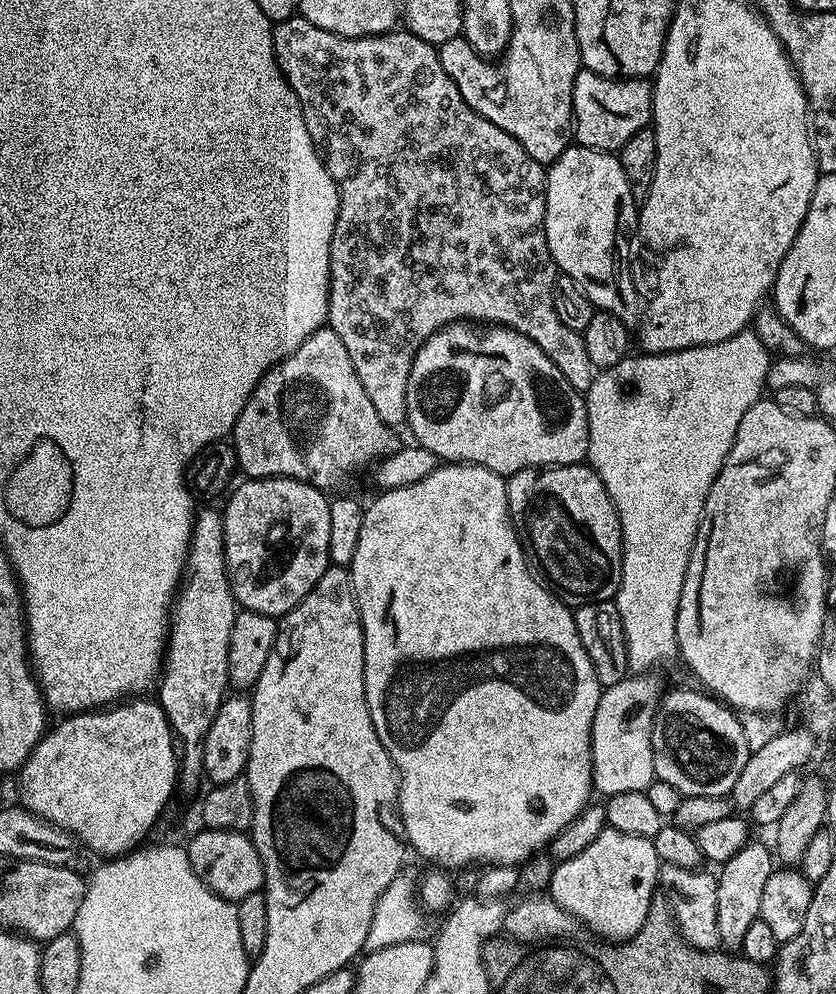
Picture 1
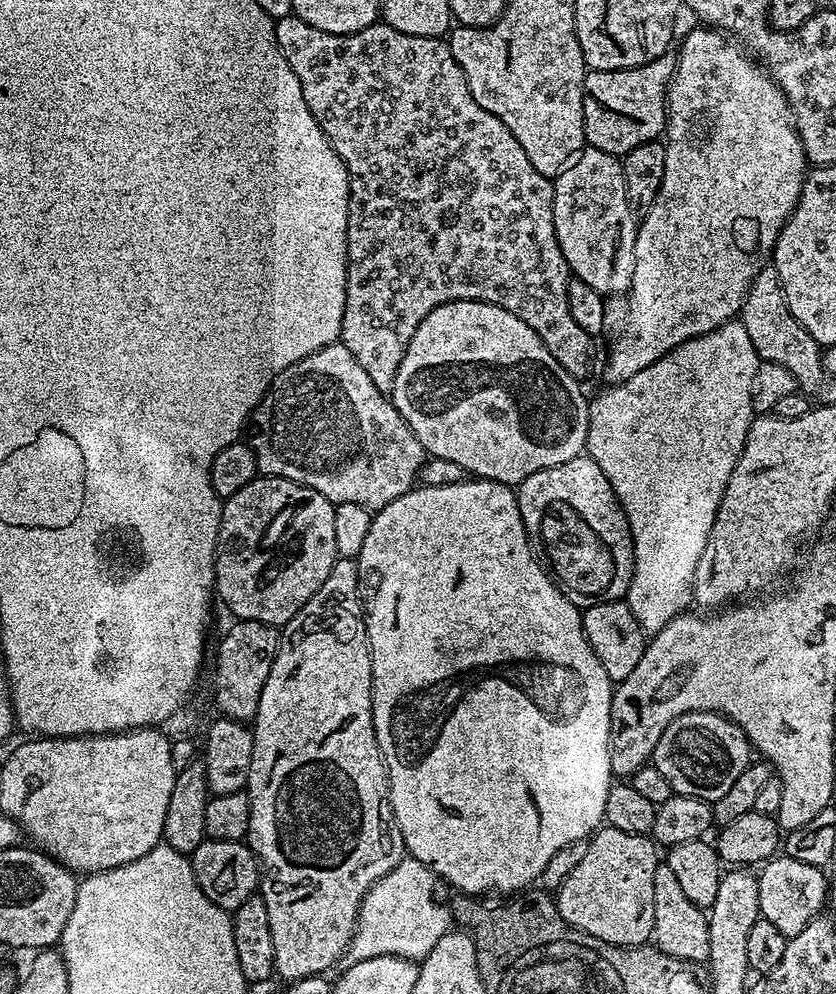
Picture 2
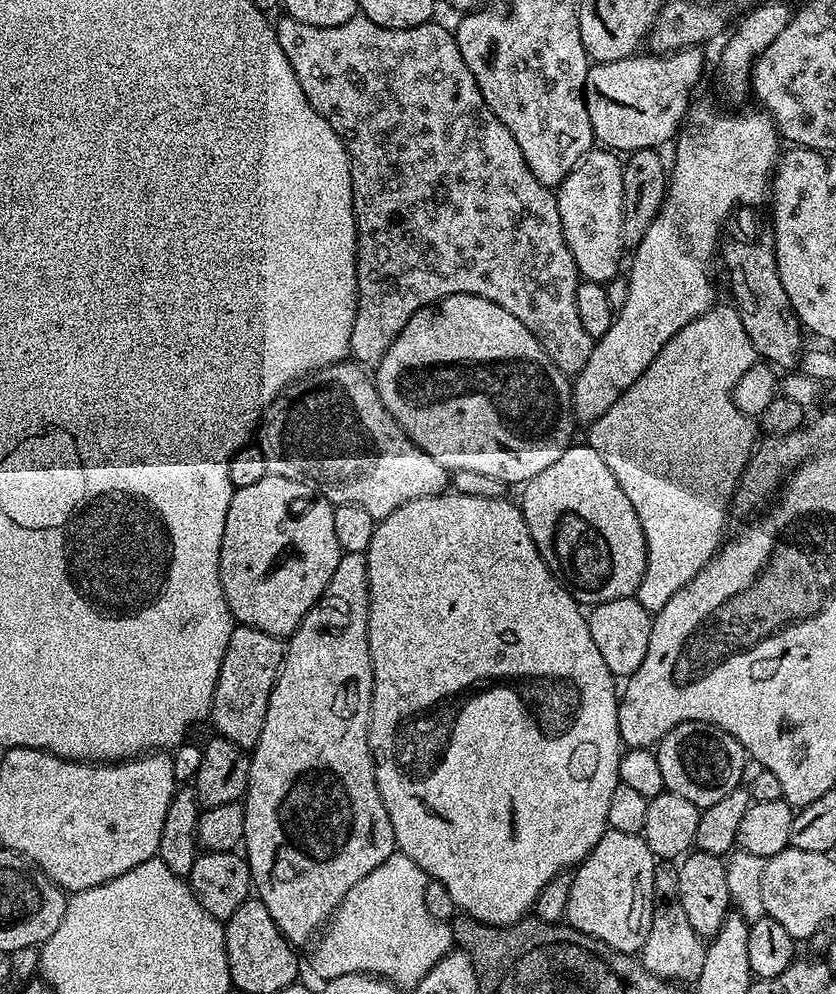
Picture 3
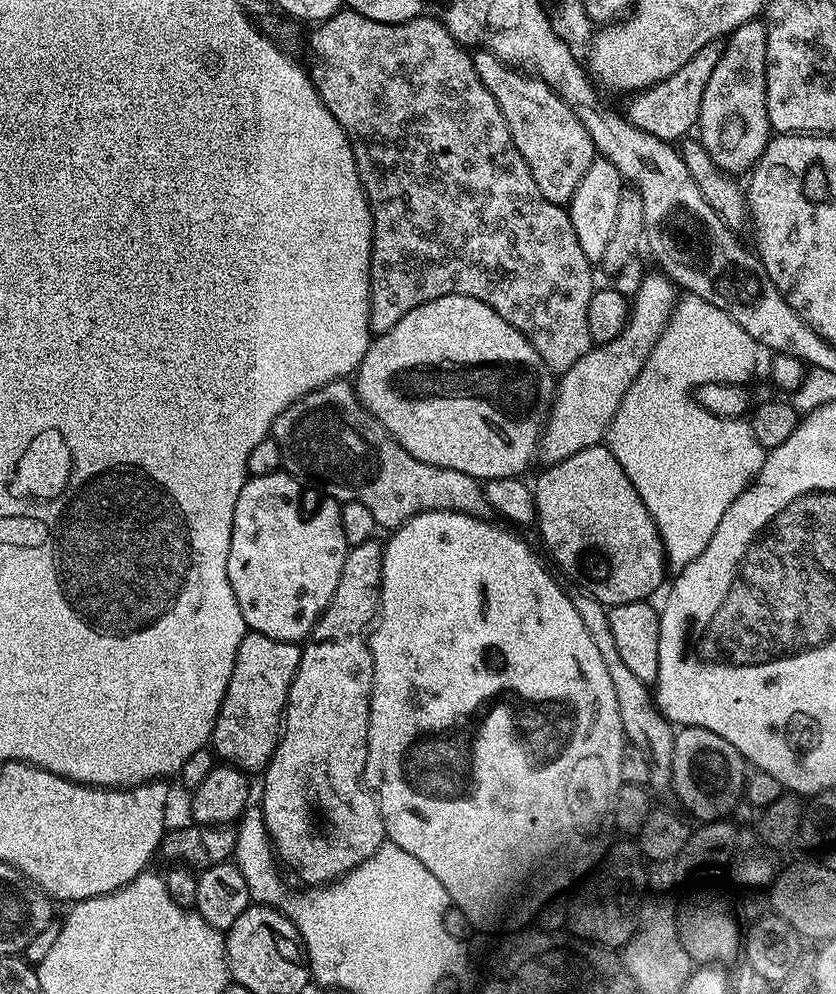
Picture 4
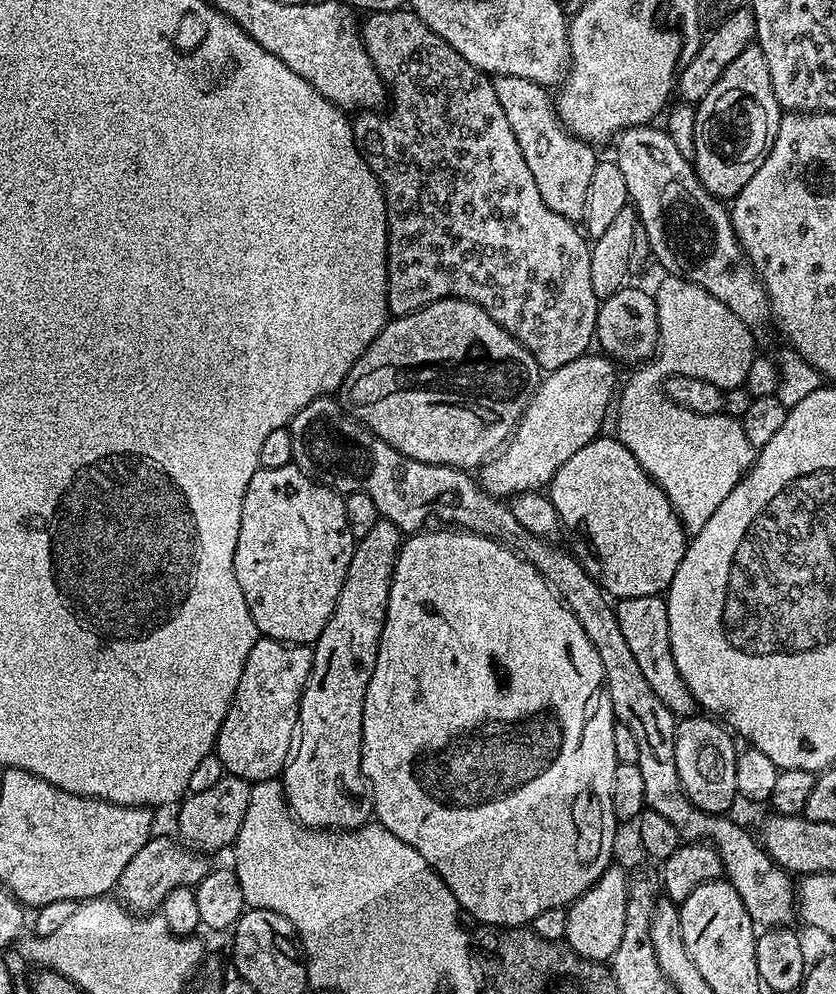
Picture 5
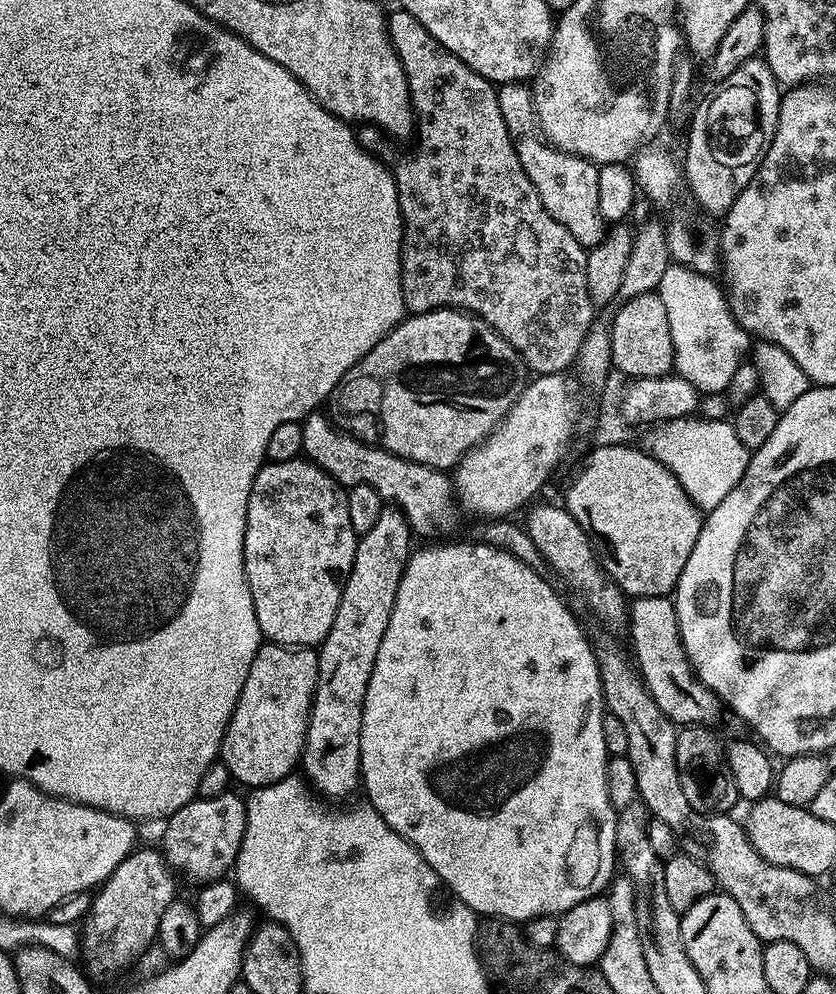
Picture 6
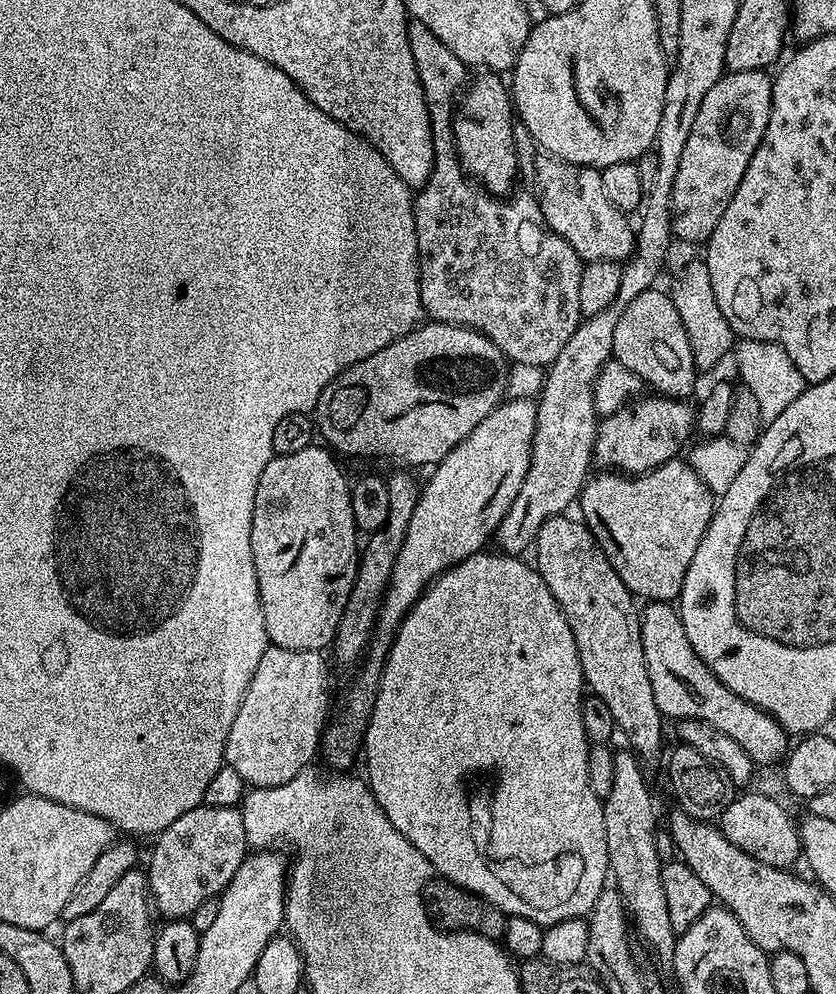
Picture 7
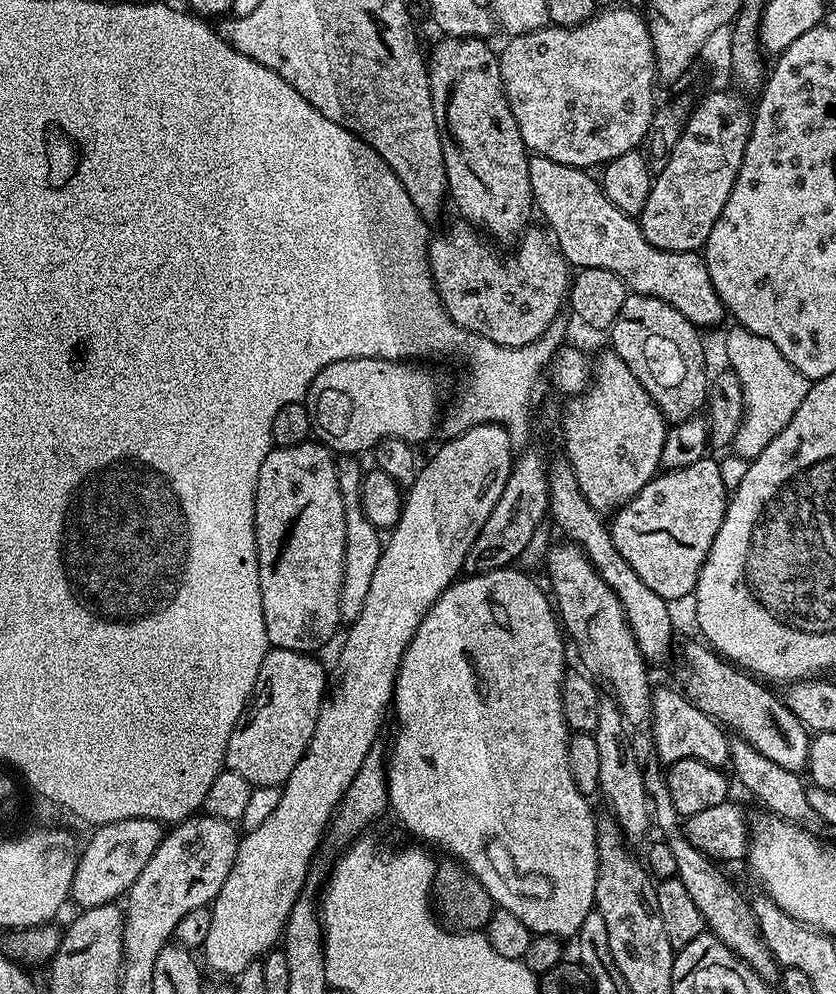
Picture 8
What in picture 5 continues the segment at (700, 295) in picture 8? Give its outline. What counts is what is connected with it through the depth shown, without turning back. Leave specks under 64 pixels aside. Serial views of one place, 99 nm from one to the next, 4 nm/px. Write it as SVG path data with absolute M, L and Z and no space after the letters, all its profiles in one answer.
M497 76L492 85L494 94L498 94L498 103L506 113L506 122L510 122L514 138L518 138L518 150L522 150L522 158L526 158L530 174L534 174L534 183L538 185L538 194L542 194L542 202L546 202L554 214L562 214L562 218L583 221L590 177L598 159L597 149L589 141L573 136L560 123L553 97L545 85L513 76Z

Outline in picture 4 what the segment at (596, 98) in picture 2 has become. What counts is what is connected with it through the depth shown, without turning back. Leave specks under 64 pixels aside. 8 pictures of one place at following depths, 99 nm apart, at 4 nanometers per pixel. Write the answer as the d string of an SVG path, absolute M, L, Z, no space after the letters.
M712 40L682 70L674 70L670 78L658 82L652 88L646 88L631 97L628 104L626 117L629 123L638 126L646 134L654 134L656 138L662 138L669 142L679 141L687 137L688 132L700 123L700 107L702 106L702 94L706 90L706 82L710 82L710 74L714 74L714 66L718 66L718 58L722 58L724 44L720 40Z

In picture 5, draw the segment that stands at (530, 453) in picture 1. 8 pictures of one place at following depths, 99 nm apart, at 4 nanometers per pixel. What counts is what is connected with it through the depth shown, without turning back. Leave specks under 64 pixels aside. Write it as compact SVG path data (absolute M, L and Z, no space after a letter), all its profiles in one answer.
M439 300L430 306L426 306L421 312L411 312L408 316L397 316L389 319L384 329L374 338L374 342L354 362L354 366L348 372L342 387L338 392L338 399L344 405L344 411L353 416L360 424L365 424L378 438L382 438L394 450L414 458L418 462L427 464L445 464L451 468L476 470L481 467L497 450L504 447L512 438L522 414L528 408L536 388L540 385L542 370L534 362L530 350L522 346L509 332L502 330L486 310L482 310L477 304L468 300Z

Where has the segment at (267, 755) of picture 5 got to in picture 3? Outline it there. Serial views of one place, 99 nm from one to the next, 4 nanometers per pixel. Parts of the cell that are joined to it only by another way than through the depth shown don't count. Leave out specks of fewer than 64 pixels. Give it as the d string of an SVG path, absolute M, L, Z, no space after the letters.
M245 624L233 627L226 654L222 658L222 670L218 670L218 682L212 699L210 724L216 727L215 735L234 742L234 746L251 750L255 748L266 722L266 710L274 682L284 665L285 641Z

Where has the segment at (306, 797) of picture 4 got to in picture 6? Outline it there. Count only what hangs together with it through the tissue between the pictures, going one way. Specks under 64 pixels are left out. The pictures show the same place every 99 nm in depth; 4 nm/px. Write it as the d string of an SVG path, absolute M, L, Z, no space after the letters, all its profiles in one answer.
M385 506L378 517L378 523L356 541L354 566L344 583L342 598L338 602L338 614L334 614L334 626L330 626L330 634L326 634L326 638L318 646L318 682L316 697L312 699L312 713L308 719L308 737L304 739L302 772L304 768L303 775L310 781L311 787L325 797L344 796L355 788L357 791L361 783L360 735L364 699L374 662L378 658L378 646L382 646L382 634L386 634L386 626L394 610L394 598L398 598L400 579L408 565L412 540L414 541L414 533L404 513L396 506Z

